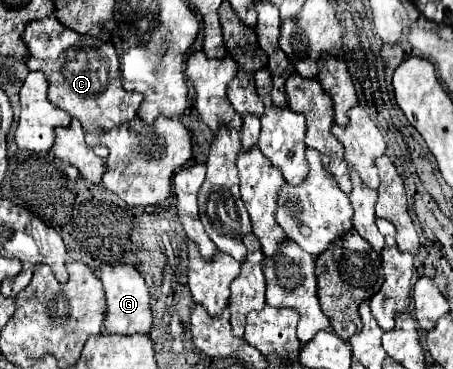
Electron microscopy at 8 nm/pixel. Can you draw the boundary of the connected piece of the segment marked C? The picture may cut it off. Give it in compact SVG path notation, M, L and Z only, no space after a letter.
M56 18L32 22L30 26L26 26L22 40L30 50L30 58L26 60L28 68L40 70L48 76L50 102L66 110L72 118L78 118L80 124L82 118L108 118L106 126L114 128L124 120L136 116L142 104L142 94L124 90L120 60L110 42L78 34L62 26Z

